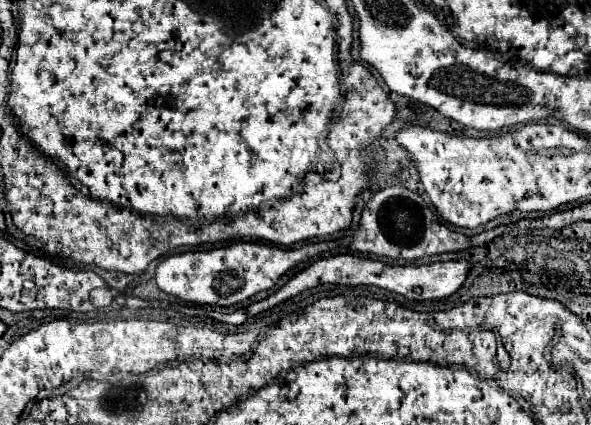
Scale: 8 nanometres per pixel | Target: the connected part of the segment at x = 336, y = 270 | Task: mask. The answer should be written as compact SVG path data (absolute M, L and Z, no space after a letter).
M334 255L334 257L326 257L326 259L320 259L320 261L312 263L310 267L306 267L304 271L294 275L274 295L251 304L246 311L248 317L253 317L259 314L260 311L272 309L274 305L278 305L278 303L282 303L286 299L292 299L294 295L302 293L304 289L316 287L320 281L322 283L344 283L344 285L376 285L376 287L400 293L400 295L404 295L408 299L416 299L416 301L444 299L444 297L450 297L454 291L460 289L460 285L466 281L470 269L472 269L472 265L468 261L446 261L446 263L432 263L432 265L394 267L394 265L384 265L382 261L364 259L364 257L356 257L356 255Z

